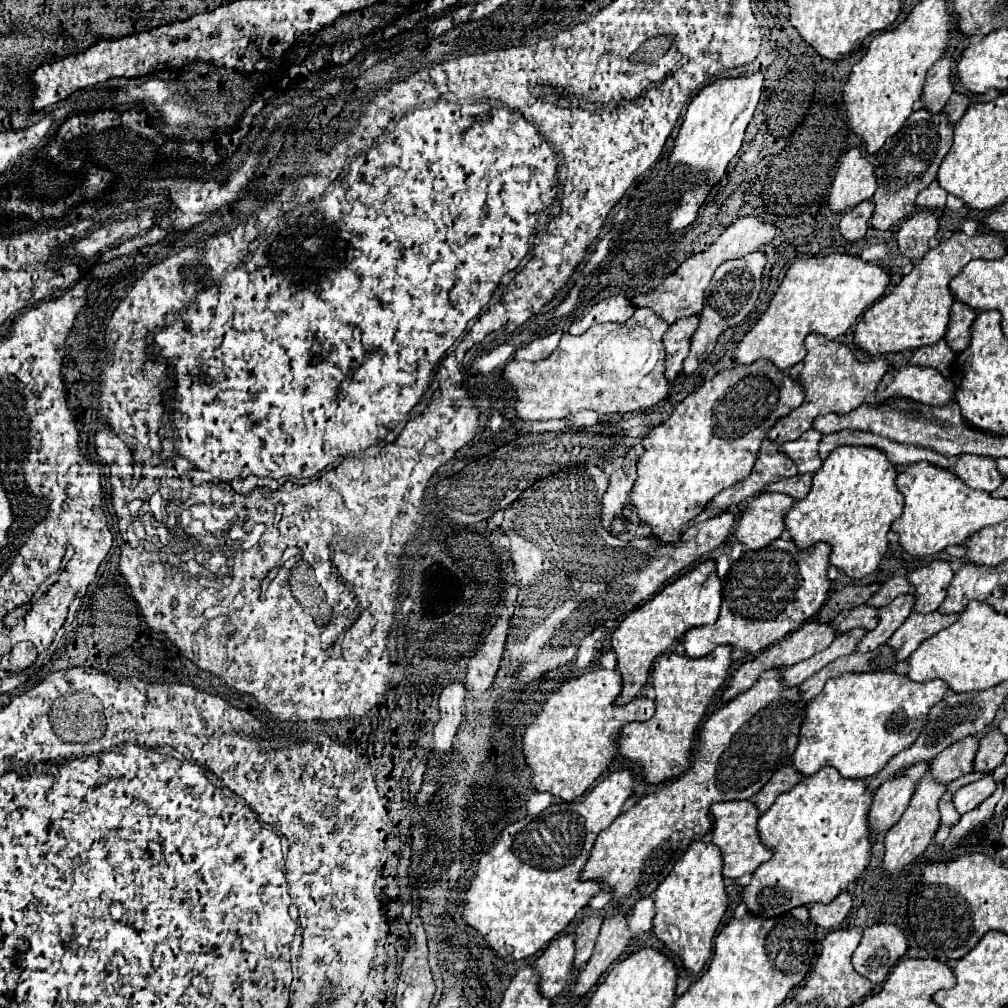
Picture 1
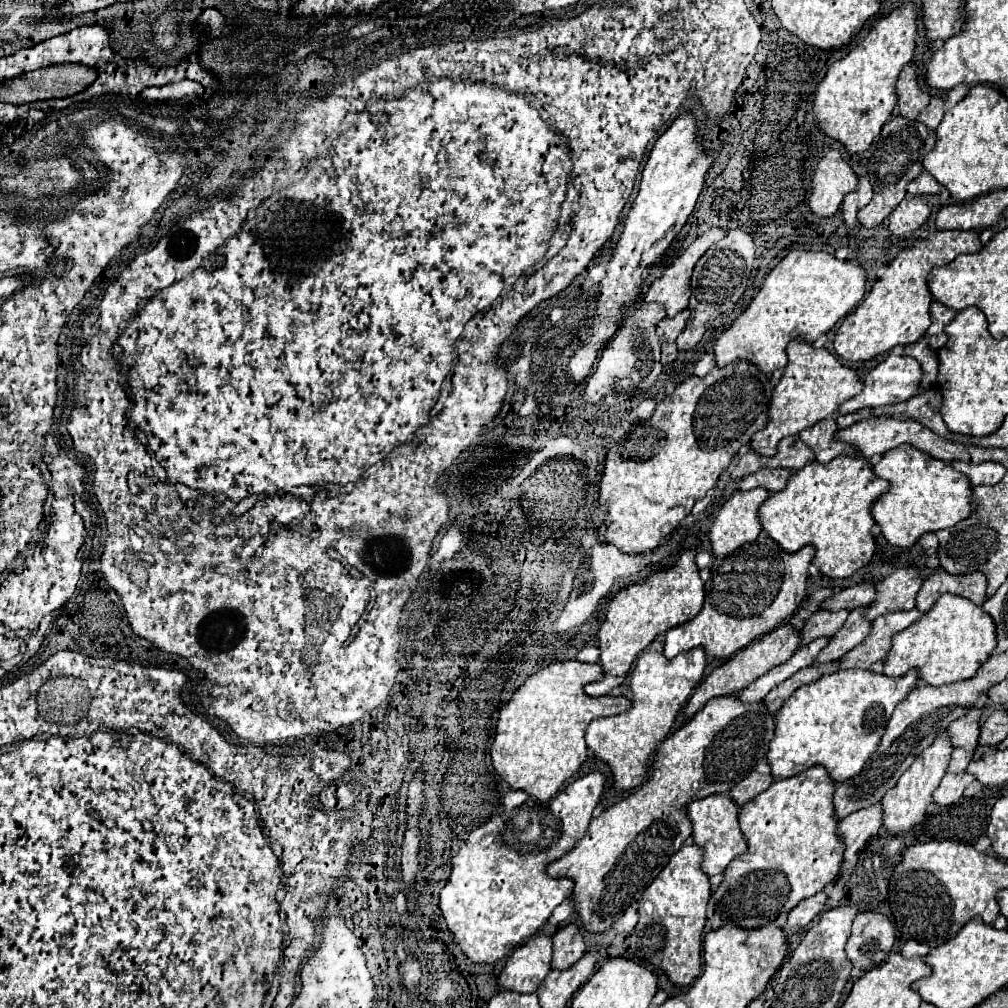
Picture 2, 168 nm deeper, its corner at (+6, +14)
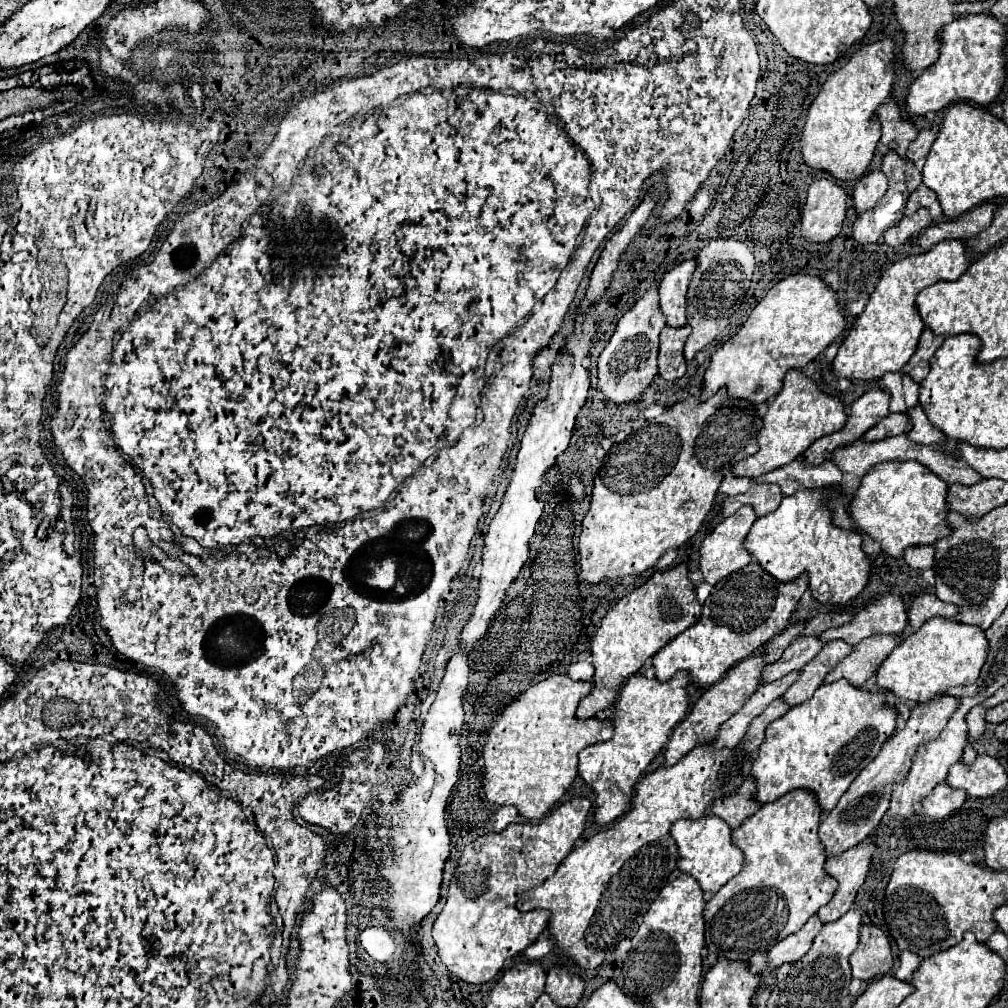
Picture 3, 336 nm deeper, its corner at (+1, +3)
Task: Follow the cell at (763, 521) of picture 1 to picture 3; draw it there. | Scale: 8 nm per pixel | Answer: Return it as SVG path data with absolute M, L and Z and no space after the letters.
M744 506L736 514L728 516L726 520L722 520L714 528L714 532L704 538L704 542L700 546L700 572L702 572L702 582L708 582L708 584L714 586L718 580L722 580L728 574L738 572L738 570L742 570L744 566L750 564L750 554L742 548L742 540L746 538L746 534L748 534L750 526L754 524L754 520L756 520L754 510L750 506Z

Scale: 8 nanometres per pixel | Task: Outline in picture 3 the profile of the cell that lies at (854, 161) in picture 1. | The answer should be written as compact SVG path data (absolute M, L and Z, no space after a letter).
M828 178L812 182L800 220L802 236L816 244L836 238L846 216L846 198L846 190Z

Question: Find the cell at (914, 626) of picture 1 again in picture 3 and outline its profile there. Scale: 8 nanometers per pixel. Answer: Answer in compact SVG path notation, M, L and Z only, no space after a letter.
M904 634L900 636L872 636L862 640L854 646L854 652L850 652L844 660L840 660L824 678L824 684L834 682L838 678L846 678L852 686L860 688L866 680L870 680L876 674L876 668L882 664L882 660L904 640Z

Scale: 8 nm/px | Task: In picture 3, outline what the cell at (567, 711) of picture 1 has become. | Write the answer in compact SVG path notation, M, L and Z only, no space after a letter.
M552 674L520 694L504 714L494 722L488 734L488 742L484 748L484 792L486 800L492 804L510 804L518 808L518 814L526 820L540 820L548 814L548 810L562 798L568 786L578 776L578 752L586 746L606 742L612 736L610 720L602 722L596 718L590 720L576 720L574 712L580 698L588 696L592 690L592 682L574 682L566 674Z

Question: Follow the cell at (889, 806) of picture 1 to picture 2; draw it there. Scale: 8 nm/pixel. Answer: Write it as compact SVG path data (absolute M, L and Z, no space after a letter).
M881 803L869 805L865 809L849 813L839 823L839 833L845 841L845 863L841 873L849 871L857 863L857 853L863 849L863 845L877 835L879 827L883 823L883 807Z

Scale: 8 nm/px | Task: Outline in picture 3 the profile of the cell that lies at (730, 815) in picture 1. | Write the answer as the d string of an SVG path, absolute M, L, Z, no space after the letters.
M702 816L698 820L678 820L670 828L670 836L676 840L678 846L678 870L694 876L702 892L716 894L742 868L742 852L734 848L732 830L720 818Z

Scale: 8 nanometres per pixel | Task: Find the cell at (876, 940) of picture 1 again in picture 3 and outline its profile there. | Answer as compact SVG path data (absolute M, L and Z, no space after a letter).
M864 926L860 930L860 944L850 956L852 976L864 982L882 978L892 968L892 950L886 934L878 926Z

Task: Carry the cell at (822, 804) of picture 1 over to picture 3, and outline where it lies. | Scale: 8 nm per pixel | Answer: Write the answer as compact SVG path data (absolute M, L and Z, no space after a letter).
M792 790L778 800L764 804L754 816L746 818L746 822L732 832L734 846L744 854L742 870L728 880L704 906L706 950L714 952L718 960L746 962L754 952L770 950L776 942L798 932L806 920L818 912L818 908L830 902L838 882L824 874L826 856L818 840L818 824L820 808L814 800L814 794L806 790Z

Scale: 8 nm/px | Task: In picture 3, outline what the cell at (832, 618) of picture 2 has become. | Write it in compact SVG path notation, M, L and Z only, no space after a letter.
M808 636L808 638L798 638L794 640L786 650L784 654L780 656L780 660L776 660L774 664L768 664L764 670L762 670L762 684L766 682L774 682L798 668L802 668L802 664L808 664L822 648L824 644L816 638L816 636Z

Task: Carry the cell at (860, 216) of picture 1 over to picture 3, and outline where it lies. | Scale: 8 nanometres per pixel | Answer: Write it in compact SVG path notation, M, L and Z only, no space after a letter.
M880 168L870 170L866 176L860 178L860 182L854 186L854 208L858 214L874 208L874 204L884 196L888 186L888 180Z

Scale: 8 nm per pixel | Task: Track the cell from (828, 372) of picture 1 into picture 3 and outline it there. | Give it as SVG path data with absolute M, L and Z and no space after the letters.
M790 370L784 376L782 390L772 398L772 402L768 402L768 412L762 420L764 420L762 428L758 430L758 436L756 436L758 452L754 456L744 458L732 468L734 476L738 478L742 476L758 478L766 472L772 472L780 466L790 464L792 460L802 456L802 452L812 442L816 442L822 436L838 432L846 424L846 412L838 398L820 394L818 386L810 378L806 378L800 370Z

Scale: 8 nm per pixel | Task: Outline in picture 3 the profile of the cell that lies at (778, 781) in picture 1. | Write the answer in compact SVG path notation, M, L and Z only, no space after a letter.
M746 778L740 788L736 788L734 794L718 798L712 802L712 806L706 810L706 814L722 818L732 830L738 828L748 816L758 812L762 804L758 804L754 798L754 778Z

